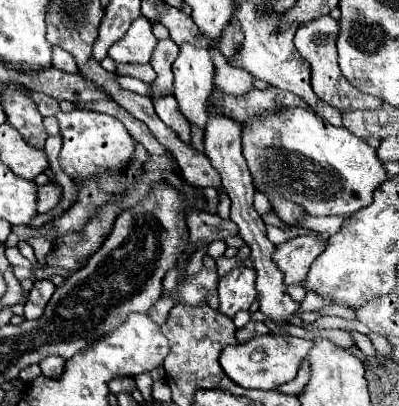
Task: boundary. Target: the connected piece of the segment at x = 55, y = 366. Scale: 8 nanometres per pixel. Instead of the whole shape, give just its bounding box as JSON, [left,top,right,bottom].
[40,357,64,379]

